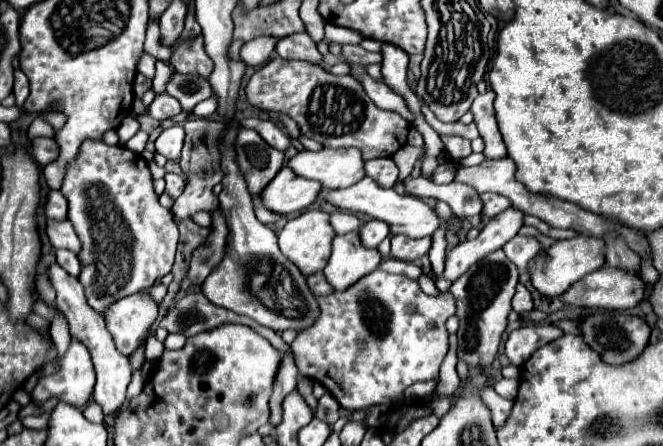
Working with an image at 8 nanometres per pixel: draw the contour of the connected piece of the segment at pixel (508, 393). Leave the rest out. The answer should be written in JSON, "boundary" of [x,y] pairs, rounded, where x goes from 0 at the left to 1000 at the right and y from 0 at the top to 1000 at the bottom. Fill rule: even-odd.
{"boundary":[[[756,850],[753,859],[744,863],[744,872],[762,890],[762,895],[774,895],[780,886],[780,872],[783,872],[783,854],[780,850]]]}

